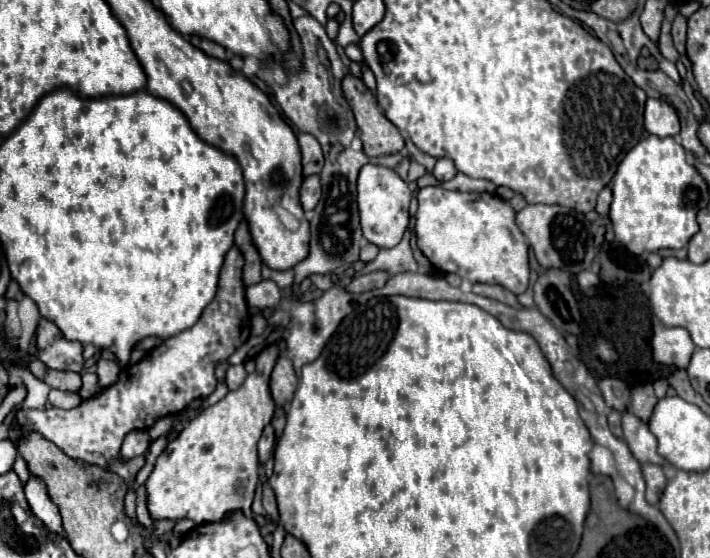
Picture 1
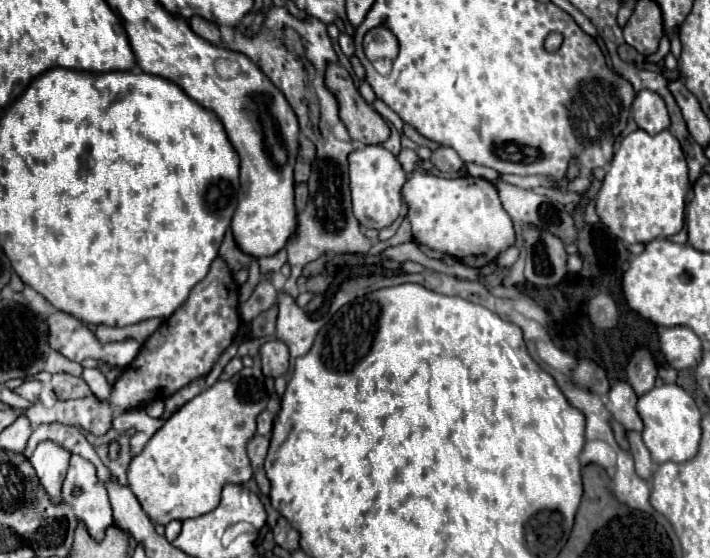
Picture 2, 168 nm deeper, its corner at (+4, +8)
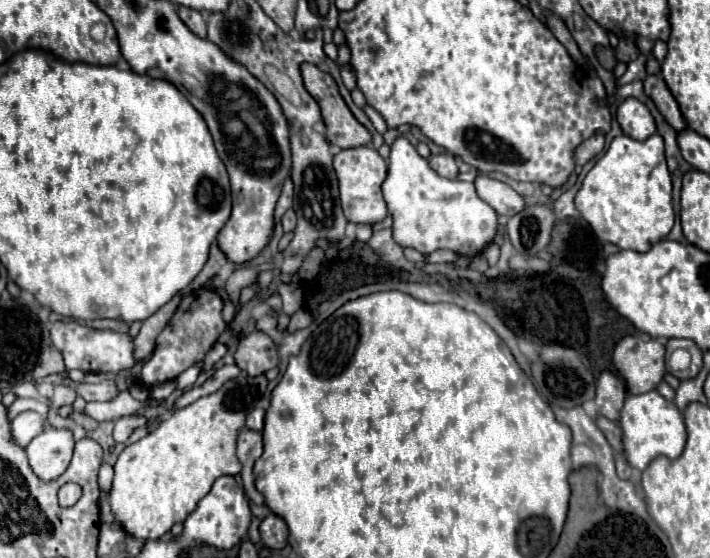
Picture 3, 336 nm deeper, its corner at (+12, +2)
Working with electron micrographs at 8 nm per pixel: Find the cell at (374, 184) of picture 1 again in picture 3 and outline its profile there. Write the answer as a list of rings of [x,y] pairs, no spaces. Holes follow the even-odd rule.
[[[372,146],[338,150],[334,154],[334,170],[340,184],[340,202],[344,216],[356,224],[376,224],[386,216],[386,202],[380,184],[386,178],[386,162]]]

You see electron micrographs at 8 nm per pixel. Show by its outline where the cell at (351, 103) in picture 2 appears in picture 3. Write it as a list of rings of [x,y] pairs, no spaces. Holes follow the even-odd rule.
[[[314,64],[300,66],[300,72],[302,72],[302,80],[304,80],[306,90],[312,94],[312,98],[318,102],[318,106],[322,110],[322,118],[324,118],[324,124],[326,124],[326,140],[328,140],[328,144],[338,146],[338,148],[356,148],[356,146],[370,144],[370,140],[372,140],[370,132],[352,116],[352,112],[348,110],[346,102],[342,100],[342,96],[338,92],[338,86],[336,86],[334,78],[328,72],[322,72]]]

